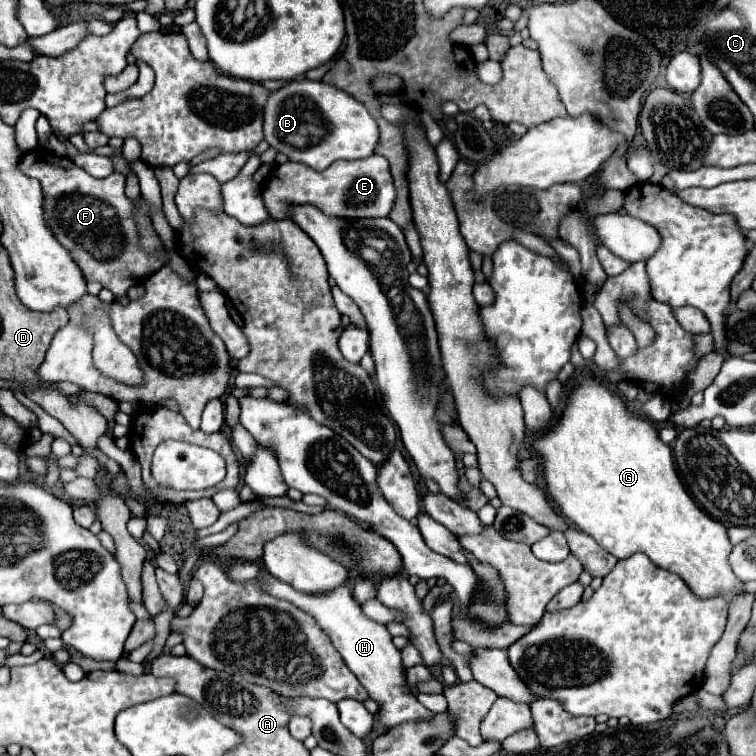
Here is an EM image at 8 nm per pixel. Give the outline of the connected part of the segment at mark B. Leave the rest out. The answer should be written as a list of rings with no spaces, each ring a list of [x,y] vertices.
[[[298,79],[270,95],[264,111],[264,137],[290,161],[324,171],[338,159],[354,161],[374,155],[380,131],[368,109],[346,91],[324,81]]]

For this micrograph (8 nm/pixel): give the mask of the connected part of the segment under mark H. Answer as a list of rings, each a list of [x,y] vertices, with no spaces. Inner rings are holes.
[[[234,561],[232,567],[228,569],[228,577],[236,583],[262,579],[262,583],[266,585],[266,591],[270,591],[270,595],[276,595],[280,599],[294,603],[296,607],[302,607],[304,611],[310,611],[310,615],[314,615],[316,623],[328,633],[328,637],[332,639],[338,653],[344,657],[348,669],[364,685],[364,689],[368,691],[368,697],[378,703],[380,725],[384,725],[386,729],[392,729],[392,727],[398,727],[398,725],[410,723],[410,721],[434,719],[434,713],[428,711],[416,699],[416,695],[410,691],[406,677],[404,677],[402,657],[400,657],[400,651],[392,643],[392,635],[386,631],[384,625],[362,615],[362,609],[350,595],[348,587],[340,587],[338,591],[332,591],[332,595],[302,595],[300,591],[294,591],[288,583],[282,583],[282,581],[274,579],[272,575],[266,575],[264,567],[260,567],[256,563],[248,563],[248,561]]]

